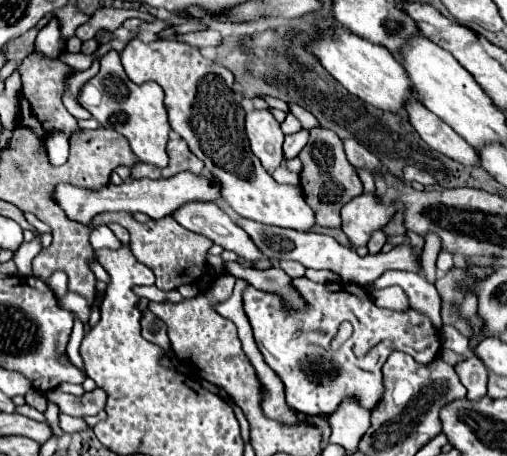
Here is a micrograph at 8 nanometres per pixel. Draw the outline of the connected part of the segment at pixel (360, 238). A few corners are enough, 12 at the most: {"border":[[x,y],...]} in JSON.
{"border":[[363,193],[341,209],[351,247],[363,247],[395,207]]}

